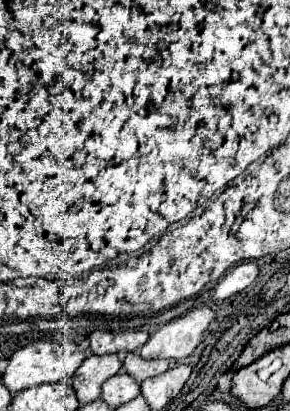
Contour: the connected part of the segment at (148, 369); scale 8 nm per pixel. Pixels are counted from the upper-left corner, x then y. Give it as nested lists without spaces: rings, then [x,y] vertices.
[[[128,353],[124,357],[124,361],[122,361],[122,369],[130,377],[134,377],[138,383],[164,373],[168,367],[170,367],[168,359],[152,359],[152,361],[148,361],[148,359],[142,359],[138,353]]]

